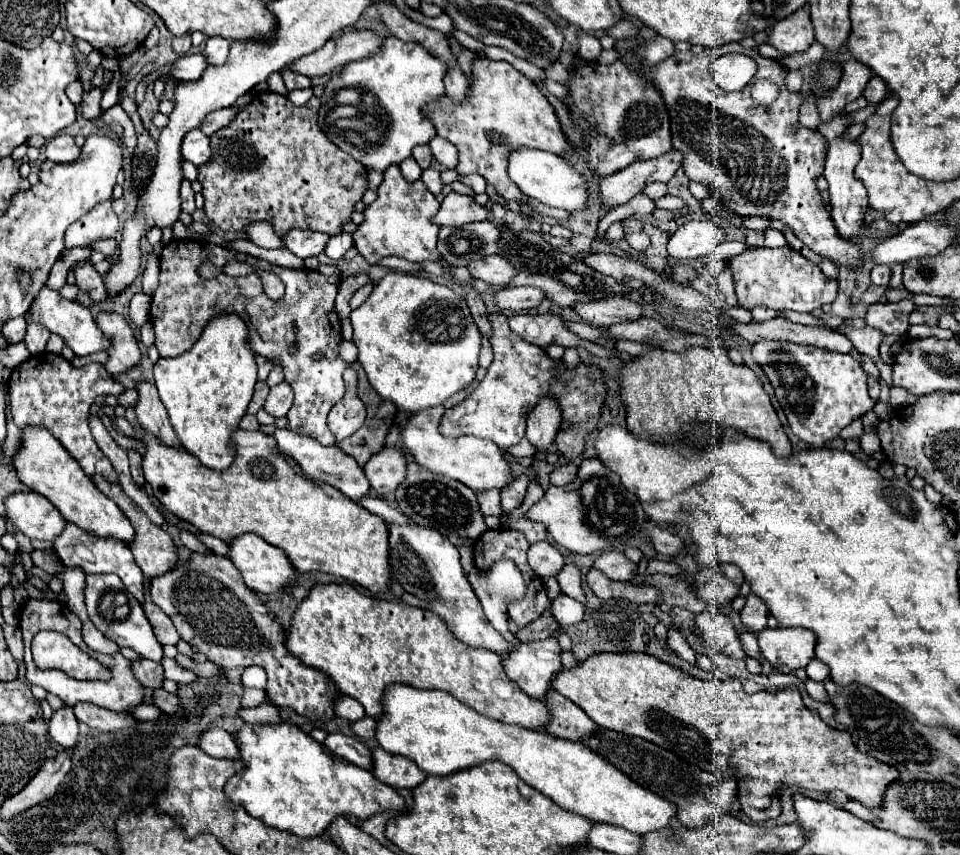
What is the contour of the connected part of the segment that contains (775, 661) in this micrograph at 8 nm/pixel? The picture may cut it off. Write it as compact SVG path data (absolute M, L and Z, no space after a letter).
M804 627L764 629L758 633L758 645L774 671L792 673L806 667L814 657L816 635Z

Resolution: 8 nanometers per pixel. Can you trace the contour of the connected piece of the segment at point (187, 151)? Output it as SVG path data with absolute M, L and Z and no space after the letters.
M192 129L182 141L182 157L196 167L204 165L210 159L210 139L202 131Z

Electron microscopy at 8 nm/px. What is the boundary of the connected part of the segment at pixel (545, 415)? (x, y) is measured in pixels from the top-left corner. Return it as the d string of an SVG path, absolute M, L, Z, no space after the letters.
M552 395L540 397L532 413L528 415L526 423L526 437L538 449L538 453L544 453L552 447L560 421L562 421L562 411L558 401Z

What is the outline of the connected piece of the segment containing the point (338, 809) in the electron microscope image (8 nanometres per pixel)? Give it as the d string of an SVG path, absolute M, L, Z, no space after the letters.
M290 721L276 725L246 723L234 737L244 769L230 777L224 793L228 801L244 807L270 827L308 839L322 835L338 815L366 819L384 809L396 811L404 807L404 799L390 785L342 757L332 759L332 753L322 743Z

